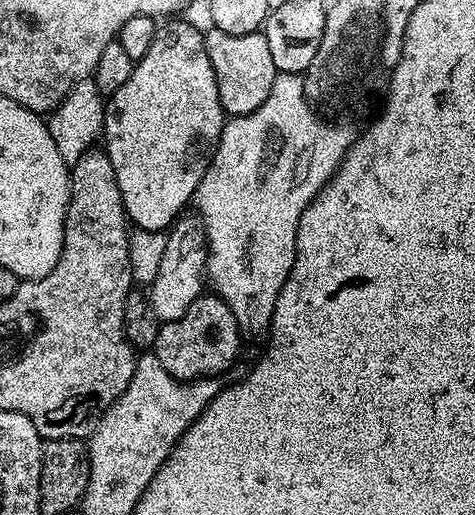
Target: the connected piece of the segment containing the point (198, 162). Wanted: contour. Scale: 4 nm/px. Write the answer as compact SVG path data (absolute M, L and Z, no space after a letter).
M165 21L160 24L151 37L151 45L142 59L136 60L133 65L131 77L127 77L127 82L119 85L115 93L108 96L105 105L105 126L103 128L103 150L109 156L111 165L115 169L115 177L119 185L121 200L125 206L125 214L130 220L137 222L136 226L143 231L164 232L173 226L175 220L182 214L185 206L190 206L193 194L197 192L199 181L205 175L205 170L209 168L209 162L213 159L213 154L217 148L219 137L223 133L227 122L227 116L223 105L219 101L219 85L215 85L215 69L211 69L211 57L207 57L205 48L205 37L202 28L192 27L189 23L173 23L177 21Z

